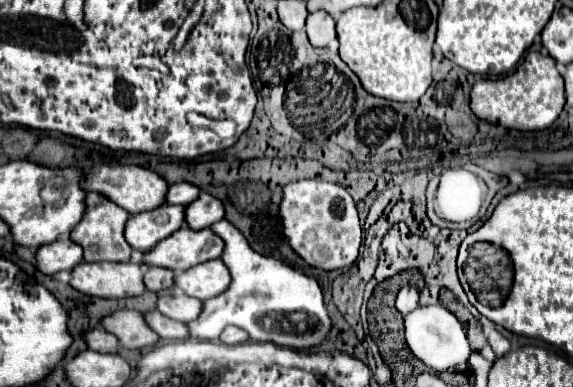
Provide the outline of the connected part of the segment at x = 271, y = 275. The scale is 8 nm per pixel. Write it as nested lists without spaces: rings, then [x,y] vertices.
[[[217,221],[209,229],[225,243],[221,261],[231,273],[231,285],[219,297],[203,301],[199,317],[187,323],[191,339],[217,341],[227,325],[247,331],[253,341],[291,349],[309,349],[325,339],[331,329],[331,319],[323,303],[321,287],[313,277],[307,277],[275,257],[253,251],[247,239],[229,221]]]

